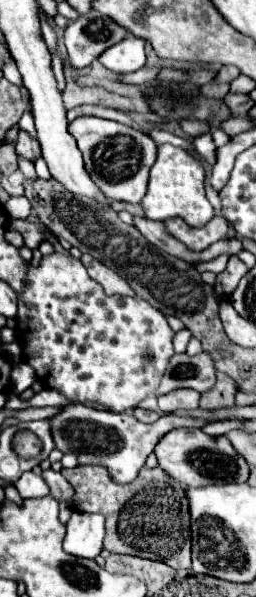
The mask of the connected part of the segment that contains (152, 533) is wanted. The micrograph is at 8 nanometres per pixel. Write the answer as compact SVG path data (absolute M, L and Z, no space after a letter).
M105 466L63 468L61 474L75 490L71 510L99 512L107 518L105 548L109 552L159 560L175 570L191 568L191 516L185 484L175 482L159 466L143 468L129 484L117 484Z

